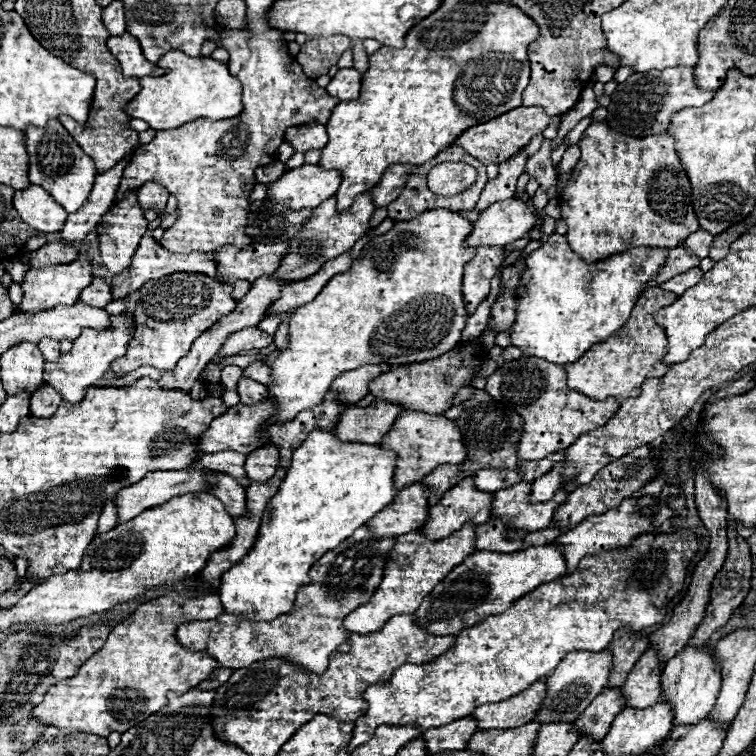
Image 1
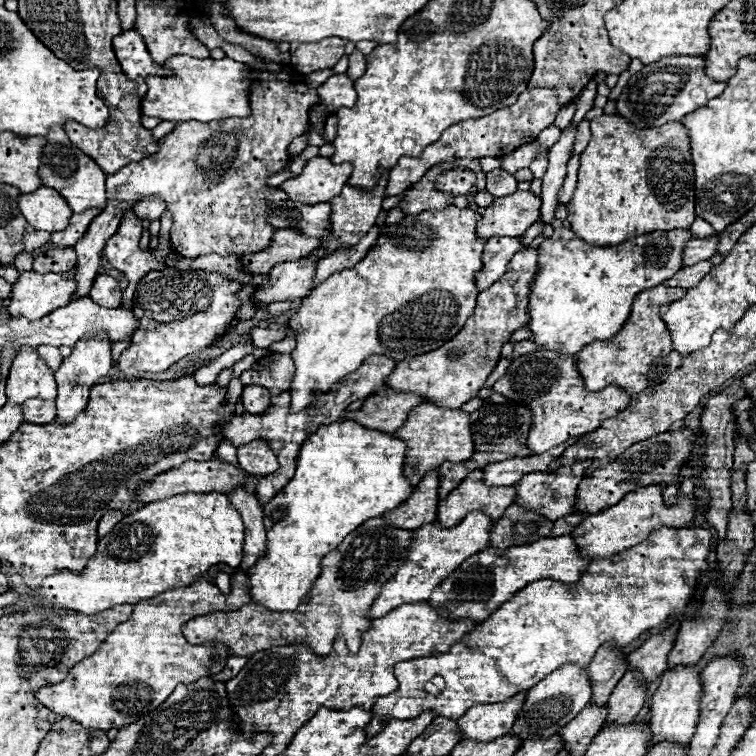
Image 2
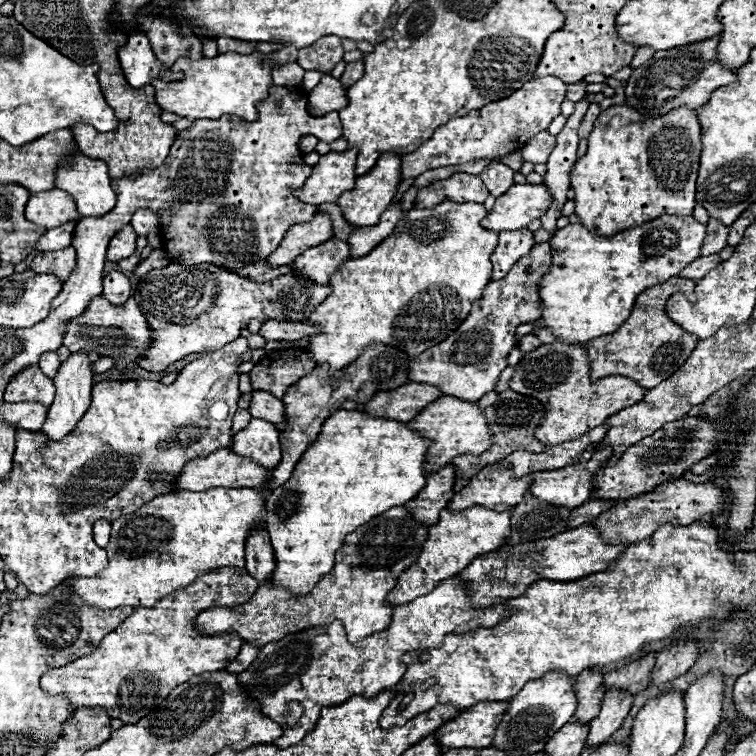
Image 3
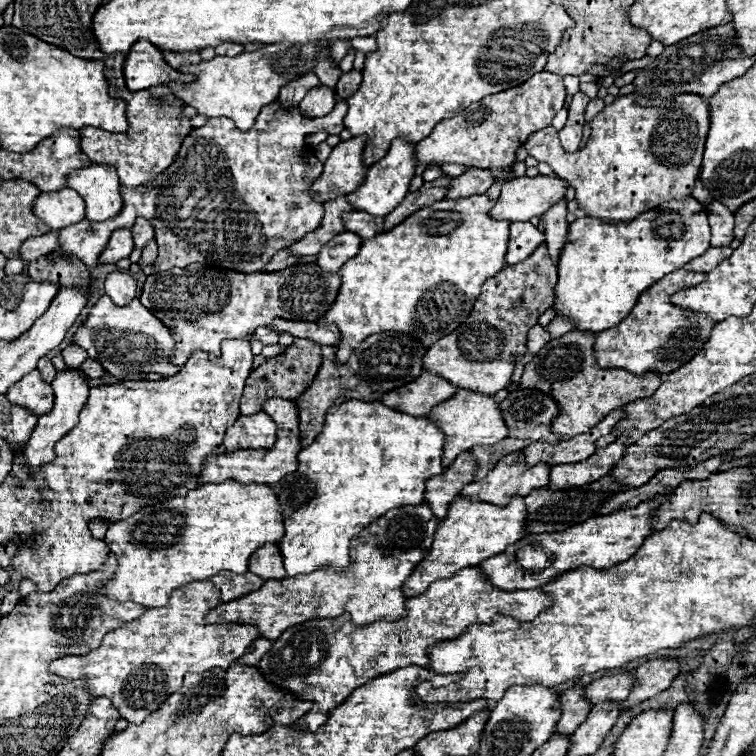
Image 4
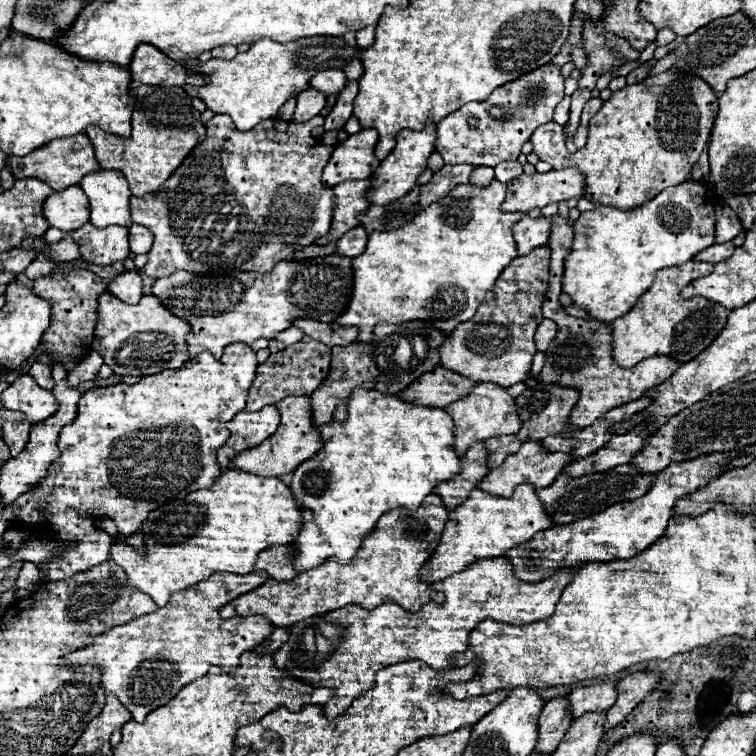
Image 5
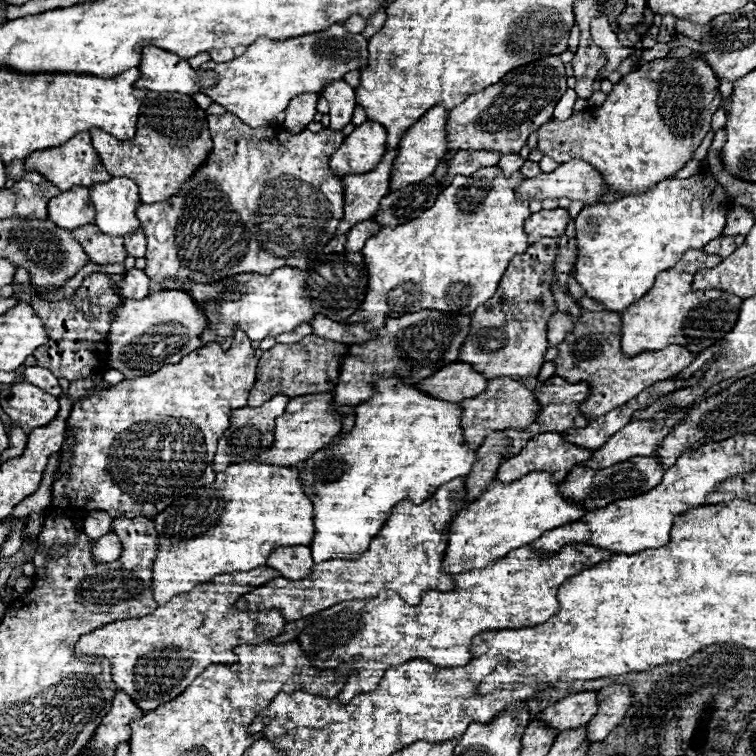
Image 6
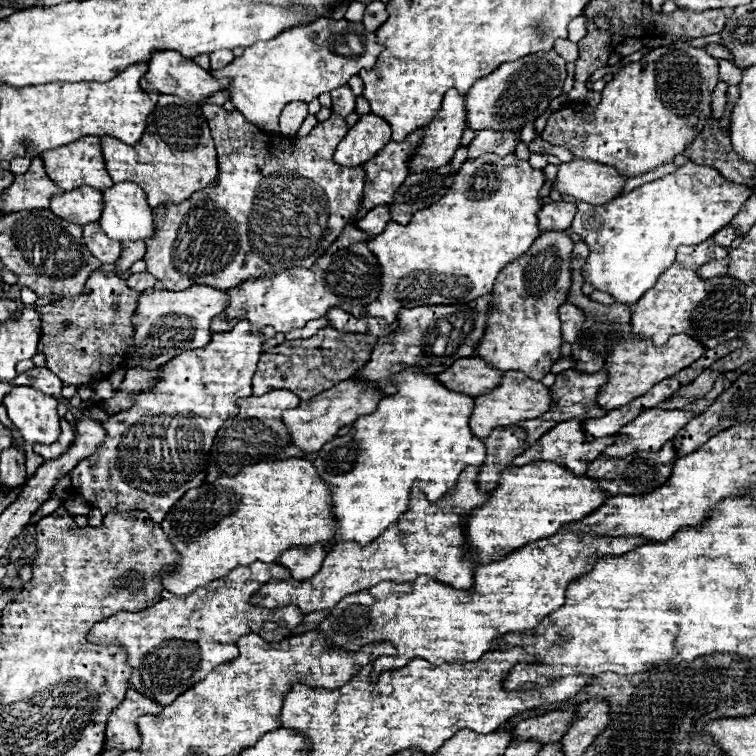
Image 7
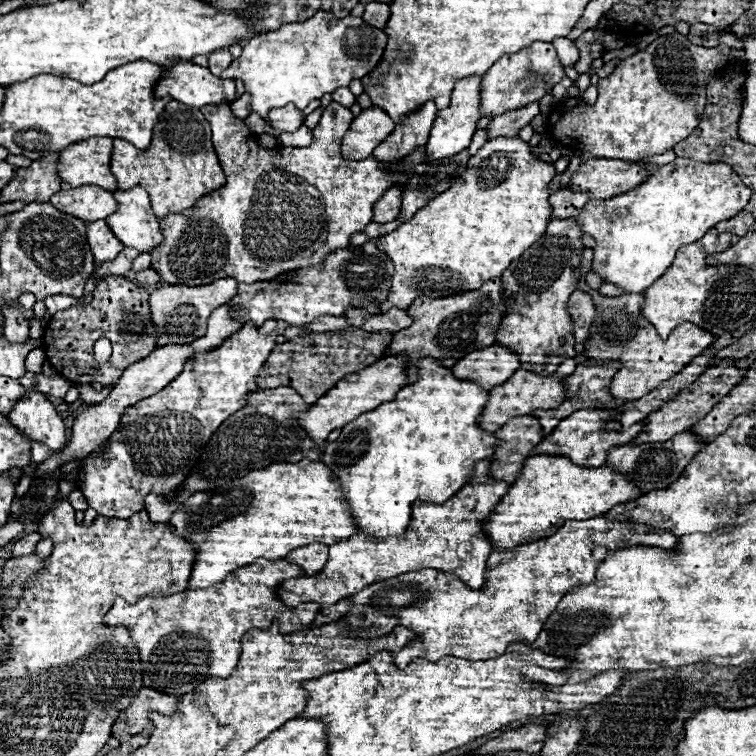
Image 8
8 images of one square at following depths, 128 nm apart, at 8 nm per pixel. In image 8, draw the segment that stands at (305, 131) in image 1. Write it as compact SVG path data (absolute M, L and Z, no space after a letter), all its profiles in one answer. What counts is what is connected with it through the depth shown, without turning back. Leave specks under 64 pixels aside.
M288 104L286 108L274 108L270 112L270 124L272 128L278 128L282 132L296 132L304 122L302 110L296 108L294 104Z

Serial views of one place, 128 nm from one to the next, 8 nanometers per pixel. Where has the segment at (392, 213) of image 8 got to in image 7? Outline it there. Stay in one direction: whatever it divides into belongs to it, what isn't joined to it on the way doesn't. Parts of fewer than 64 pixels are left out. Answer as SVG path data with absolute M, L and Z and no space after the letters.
M380 206L370 210L362 222L356 222L356 228L360 228L364 234L368 236L376 236L382 234L382 230L386 228L386 224L390 222L390 214L388 214L388 206Z

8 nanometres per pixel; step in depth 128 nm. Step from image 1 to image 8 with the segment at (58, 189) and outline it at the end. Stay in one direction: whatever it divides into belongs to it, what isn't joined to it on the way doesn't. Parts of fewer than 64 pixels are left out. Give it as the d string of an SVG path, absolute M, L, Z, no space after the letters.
M140 186L136 188L128 188L128 190L116 190L114 198L118 202L118 208L112 216L106 218L108 228L112 230L112 234L130 248L138 248L140 252L150 252L154 246L158 246L162 242L162 232L158 228L158 218L154 216L152 208L150 208L150 200L148 200L148 192Z

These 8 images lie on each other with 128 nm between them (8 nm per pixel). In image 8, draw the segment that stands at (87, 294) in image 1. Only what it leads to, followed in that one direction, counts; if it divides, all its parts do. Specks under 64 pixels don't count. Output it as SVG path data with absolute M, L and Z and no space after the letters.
M148 268L148 270L138 272L138 274L136 274L136 280L138 280L142 286L150 286L150 284L160 282L160 276L158 276L158 274L156 274L152 268Z

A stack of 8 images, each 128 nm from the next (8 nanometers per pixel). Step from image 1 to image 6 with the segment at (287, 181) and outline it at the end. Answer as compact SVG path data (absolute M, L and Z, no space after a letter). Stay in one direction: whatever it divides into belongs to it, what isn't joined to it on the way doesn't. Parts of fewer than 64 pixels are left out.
M366 120L344 138L342 146L330 156L330 170L336 176L366 174L378 166L384 156L386 130L378 122Z

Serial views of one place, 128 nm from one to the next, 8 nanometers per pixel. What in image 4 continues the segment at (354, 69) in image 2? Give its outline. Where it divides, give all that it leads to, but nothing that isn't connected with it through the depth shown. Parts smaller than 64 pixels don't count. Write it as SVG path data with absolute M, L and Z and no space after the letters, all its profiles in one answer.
M352 70L348 74L342 74L338 84L336 84L336 94L340 98L350 98L358 90L360 82L362 82L362 72L360 70Z

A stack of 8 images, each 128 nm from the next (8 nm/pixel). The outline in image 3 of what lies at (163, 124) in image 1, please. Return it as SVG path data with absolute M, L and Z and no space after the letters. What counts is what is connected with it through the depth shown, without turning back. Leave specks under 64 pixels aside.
M284 46L278 52L262 54L252 52L250 56L242 54L218 54L214 58L202 58L202 60L190 60L190 58L178 58L172 66L172 72L184 72L182 80L176 82L162 82L152 80L154 92L156 92L156 104L164 112L178 114L188 120L216 120L224 114L234 114L244 118L246 122L254 122L258 118L256 102L264 100L268 96L268 88L272 84L272 68L286 62L296 62L298 48Z

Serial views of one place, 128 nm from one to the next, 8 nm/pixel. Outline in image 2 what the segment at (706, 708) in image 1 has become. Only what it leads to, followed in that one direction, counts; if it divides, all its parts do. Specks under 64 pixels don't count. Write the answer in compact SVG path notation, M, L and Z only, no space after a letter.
M694 666L684 668L670 668L662 674L662 682L652 696L652 708L650 708L650 728L652 728L652 744L658 744L662 740L688 744L692 740L692 734L698 726L700 718L700 700L704 696L702 690L702 678L700 672Z

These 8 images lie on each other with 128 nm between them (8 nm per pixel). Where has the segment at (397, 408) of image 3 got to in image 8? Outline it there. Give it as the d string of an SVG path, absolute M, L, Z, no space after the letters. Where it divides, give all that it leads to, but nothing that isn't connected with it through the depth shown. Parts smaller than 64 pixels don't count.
M494 344L490 348L470 352L470 356L458 360L458 364L452 368L452 374L458 380L472 380L484 390L492 390L494 386L504 384L518 368L518 356Z

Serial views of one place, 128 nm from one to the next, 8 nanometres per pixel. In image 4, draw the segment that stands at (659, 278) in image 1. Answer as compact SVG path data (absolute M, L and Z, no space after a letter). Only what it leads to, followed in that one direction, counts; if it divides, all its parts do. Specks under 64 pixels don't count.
M712 202L712 204L708 206L708 220L710 220L710 230L712 230L710 246L712 246L712 248L728 246L728 244L734 240L734 234L732 234L734 214L730 214L724 204Z

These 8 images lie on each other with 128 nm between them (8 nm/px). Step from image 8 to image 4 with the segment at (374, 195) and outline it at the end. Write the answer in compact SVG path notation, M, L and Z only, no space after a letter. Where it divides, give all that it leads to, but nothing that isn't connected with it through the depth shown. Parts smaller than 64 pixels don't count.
M274 100L270 106L262 108L256 124L248 132L240 132L232 120L218 118L206 120L202 128L194 128L190 136L184 138L174 164L164 170L154 180L138 186L138 188L120 188L124 198L124 206L118 216L104 220L102 224L94 224L92 220L82 220L64 228L60 232L62 246L70 250L70 254L78 256L88 272L92 274L98 266L98 258L104 252L108 238L118 228L130 228L136 216L142 216L152 222L156 228L156 242L158 242L158 258L154 264L154 272L170 270L170 268L186 268L194 262L214 264L224 270L234 272L260 272L268 260L282 248L300 240L306 232L314 232L320 226L324 206L310 200L310 184L320 176L322 164L314 156L312 148L306 146L304 138L308 134L326 130L336 132L343 129L343 119L348 110L347 104L338 102L329 114L318 118L304 118L298 108L284 108L280 100Z

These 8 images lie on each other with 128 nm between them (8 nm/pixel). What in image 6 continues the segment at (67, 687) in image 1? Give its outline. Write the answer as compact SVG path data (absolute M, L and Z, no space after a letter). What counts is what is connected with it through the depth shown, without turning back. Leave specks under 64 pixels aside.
M258 566L250 572L234 572L234 574L220 574L214 576L206 584L198 584L188 594L174 596L168 604L158 606L152 614L144 618L130 618L130 620L116 620L110 622L86 636L82 636L76 644L74 656L104 656L112 662L112 680L118 690L124 690L134 704L142 712L156 710L158 706L174 700L180 696L192 680L196 680L204 668L210 664L234 664L236 654L234 648L240 644L262 644L266 640L272 640L274 636L284 632L286 622L278 612L234 612L234 602L244 596L246 592L252 592L254 588L266 584L268 580L278 578L278 572L274 572L268 566Z

